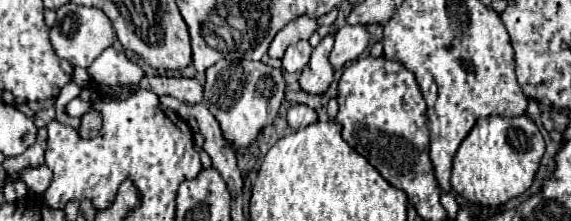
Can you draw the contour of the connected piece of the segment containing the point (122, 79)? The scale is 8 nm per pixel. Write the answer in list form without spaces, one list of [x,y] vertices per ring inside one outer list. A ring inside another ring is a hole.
[[[107,48],[87,68],[87,74],[95,88],[97,86],[109,86],[109,88],[123,86],[123,88],[131,88],[131,92],[139,88],[139,82],[145,76],[143,68],[137,62],[129,60],[125,52],[115,50],[115,48]]]

